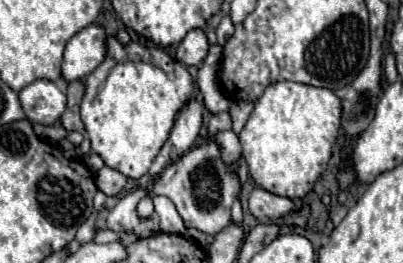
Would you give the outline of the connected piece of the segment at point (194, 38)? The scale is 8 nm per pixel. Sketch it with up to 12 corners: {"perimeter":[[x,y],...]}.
{"perimeter":[[192,29],[176,51],[184,65],[200,65],[208,53],[208,37]]}

